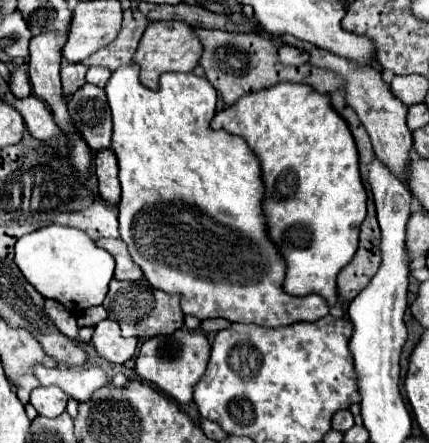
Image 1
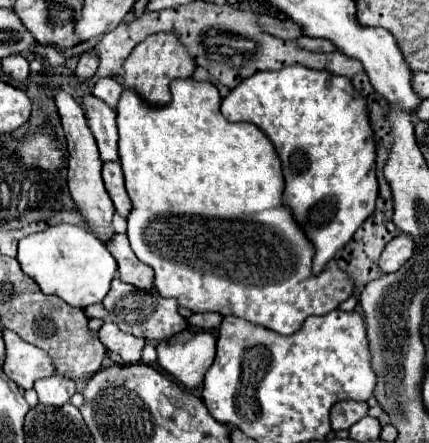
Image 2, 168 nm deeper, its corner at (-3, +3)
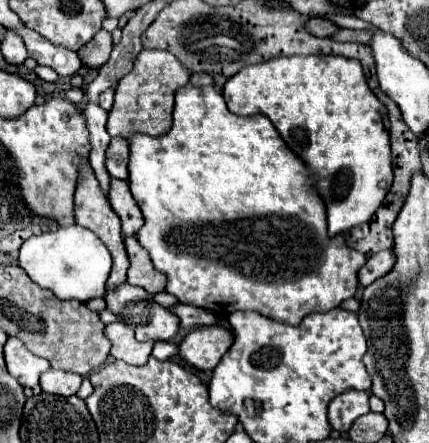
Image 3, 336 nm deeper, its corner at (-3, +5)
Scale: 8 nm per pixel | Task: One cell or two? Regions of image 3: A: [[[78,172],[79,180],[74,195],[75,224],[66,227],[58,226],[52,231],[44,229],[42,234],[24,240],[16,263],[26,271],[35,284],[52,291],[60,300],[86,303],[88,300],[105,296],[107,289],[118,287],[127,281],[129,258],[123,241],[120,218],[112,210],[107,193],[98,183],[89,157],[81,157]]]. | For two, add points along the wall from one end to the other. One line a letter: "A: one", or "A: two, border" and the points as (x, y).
A: two, border (75, 224), (87, 227), (109, 252), (112, 264), (106, 281), (107, 288)

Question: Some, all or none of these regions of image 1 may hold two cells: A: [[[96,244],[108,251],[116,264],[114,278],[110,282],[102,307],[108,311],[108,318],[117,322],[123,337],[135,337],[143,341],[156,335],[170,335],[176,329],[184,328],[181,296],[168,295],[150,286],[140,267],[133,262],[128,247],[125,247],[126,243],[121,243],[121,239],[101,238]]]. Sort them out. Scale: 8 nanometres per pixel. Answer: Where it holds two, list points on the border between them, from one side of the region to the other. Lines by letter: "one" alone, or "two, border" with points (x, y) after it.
A: two, border (113, 278), (134, 281), (141, 277), (143, 278)

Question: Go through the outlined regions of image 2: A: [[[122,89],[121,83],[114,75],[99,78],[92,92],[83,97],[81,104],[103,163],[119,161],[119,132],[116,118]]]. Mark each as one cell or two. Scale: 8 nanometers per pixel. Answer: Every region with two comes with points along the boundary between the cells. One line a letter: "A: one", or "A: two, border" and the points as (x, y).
A: two, border (90, 93), (103, 101), (116, 111)

